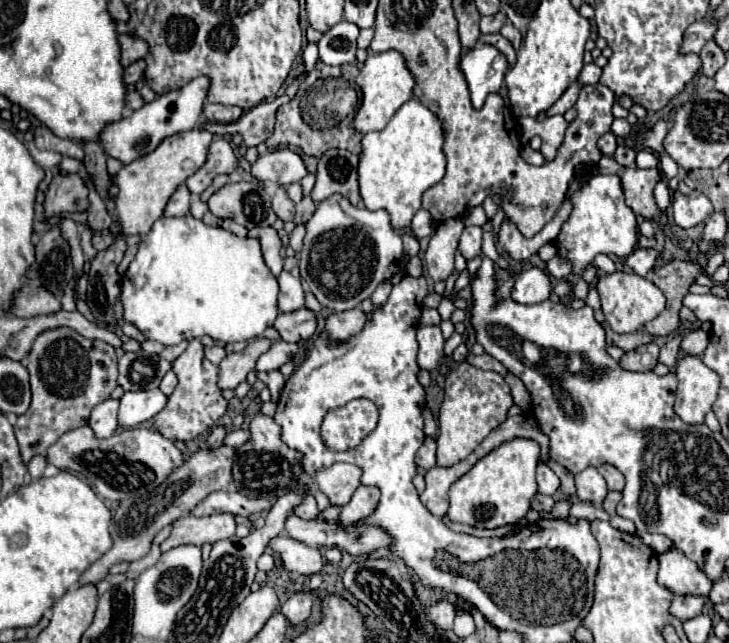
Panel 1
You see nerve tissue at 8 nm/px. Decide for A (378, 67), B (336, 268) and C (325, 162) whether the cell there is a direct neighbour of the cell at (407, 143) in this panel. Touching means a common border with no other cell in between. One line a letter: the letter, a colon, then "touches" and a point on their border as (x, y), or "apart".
A: touches (390, 118)
B: touches (387, 213)
C: touches (357, 181)

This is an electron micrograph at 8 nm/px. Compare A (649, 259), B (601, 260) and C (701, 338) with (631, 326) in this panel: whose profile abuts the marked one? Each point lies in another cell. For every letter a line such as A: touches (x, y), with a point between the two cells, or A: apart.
A: touches (638, 274)
B: touches (609, 274)
C: apart

